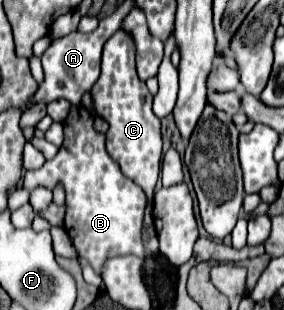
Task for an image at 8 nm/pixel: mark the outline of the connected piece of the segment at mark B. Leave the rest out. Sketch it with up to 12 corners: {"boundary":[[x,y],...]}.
{"boundary":[[74,106],[24,188],[66,190],[66,232],[96,272],[144,256],[146,194]]}

